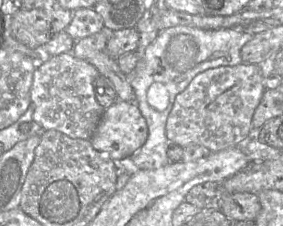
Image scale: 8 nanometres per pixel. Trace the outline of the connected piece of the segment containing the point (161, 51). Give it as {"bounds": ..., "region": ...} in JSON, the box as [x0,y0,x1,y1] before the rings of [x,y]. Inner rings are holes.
{"bounds":[130,25,252,170],"region":[[[178,25],[162,29],[155,40],[147,46],[130,74],[135,104],[148,126],[146,142],[131,156],[131,161],[138,170],[158,169],[171,162],[167,156],[169,140],[166,136],[166,122],[176,96],[197,74],[211,68],[242,63],[241,49],[252,36],[244,31],[244,27],[205,30]]]}

